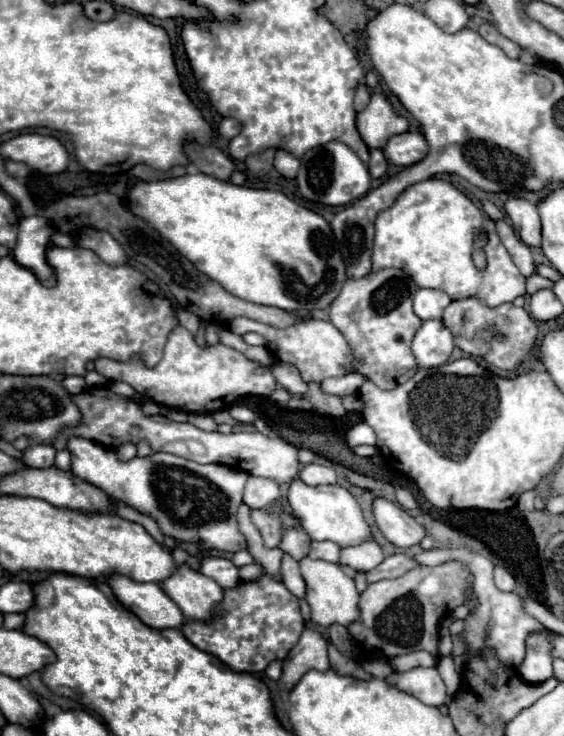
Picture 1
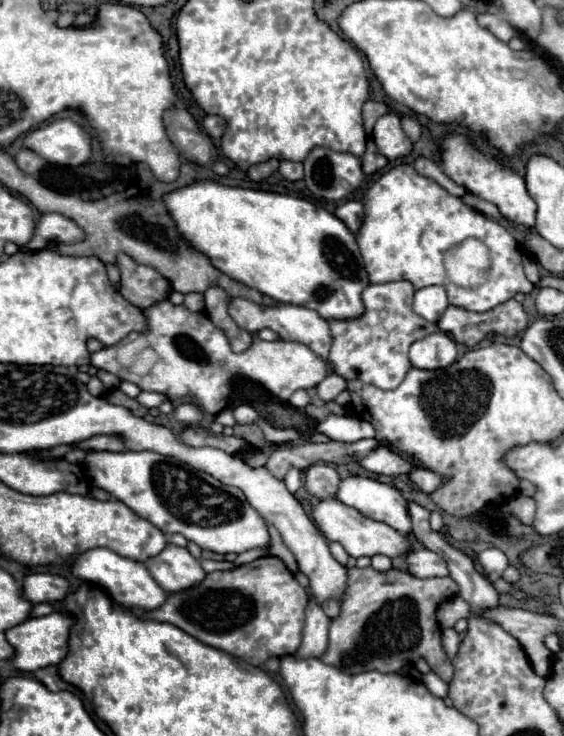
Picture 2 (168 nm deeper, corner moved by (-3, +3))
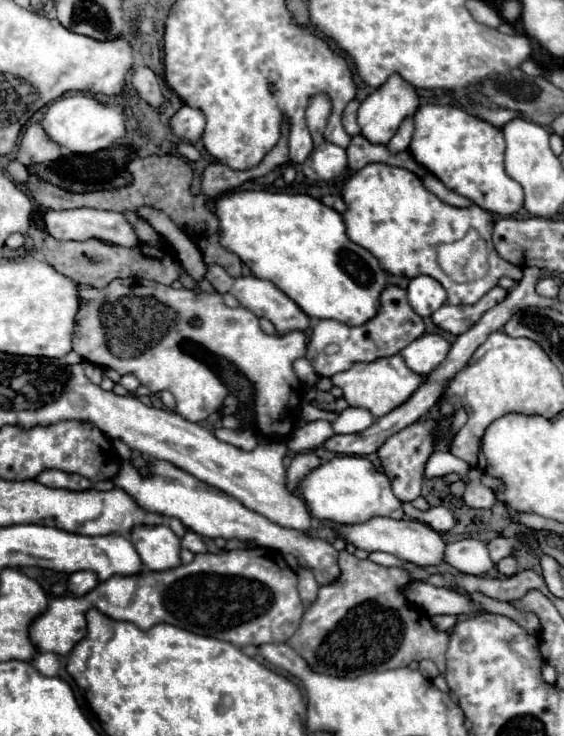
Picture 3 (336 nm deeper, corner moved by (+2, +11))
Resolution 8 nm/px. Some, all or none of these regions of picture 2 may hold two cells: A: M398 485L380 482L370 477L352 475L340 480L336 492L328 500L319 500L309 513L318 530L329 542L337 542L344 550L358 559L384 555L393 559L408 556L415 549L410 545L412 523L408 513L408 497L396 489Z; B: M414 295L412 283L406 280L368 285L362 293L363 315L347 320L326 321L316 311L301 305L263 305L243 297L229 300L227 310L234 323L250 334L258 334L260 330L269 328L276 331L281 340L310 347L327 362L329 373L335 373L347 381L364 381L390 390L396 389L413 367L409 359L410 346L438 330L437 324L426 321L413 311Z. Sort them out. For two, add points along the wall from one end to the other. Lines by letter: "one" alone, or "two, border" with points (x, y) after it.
A: two, border (332, 496), (341, 503), (359, 510), (365, 516), (385, 522), (401, 534), (410, 537)
B: two, border (329, 321), (328, 331), (331, 341), (326, 360)

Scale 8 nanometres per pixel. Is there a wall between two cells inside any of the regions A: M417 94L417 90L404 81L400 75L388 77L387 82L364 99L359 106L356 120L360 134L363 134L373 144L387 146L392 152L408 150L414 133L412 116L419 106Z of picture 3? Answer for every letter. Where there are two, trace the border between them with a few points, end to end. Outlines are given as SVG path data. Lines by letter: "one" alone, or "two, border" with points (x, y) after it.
A: two, border (411, 116), (407, 116), (398, 125), (386, 145)

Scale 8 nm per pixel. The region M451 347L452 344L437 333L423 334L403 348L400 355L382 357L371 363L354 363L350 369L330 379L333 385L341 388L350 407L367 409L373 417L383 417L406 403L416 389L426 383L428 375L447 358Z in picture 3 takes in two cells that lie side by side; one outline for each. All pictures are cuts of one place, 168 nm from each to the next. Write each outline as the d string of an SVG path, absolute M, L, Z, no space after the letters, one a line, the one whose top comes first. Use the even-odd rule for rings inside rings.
M429 333L411 341L400 355L411 371L428 376L447 358L451 347L445 337Z
M393 355L371 363L354 363L350 369L337 373L330 379L333 385L341 388L342 396L350 407L367 409L373 417L378 418L406 403L416 389L426 383L428 376L411 371L401 355Z

